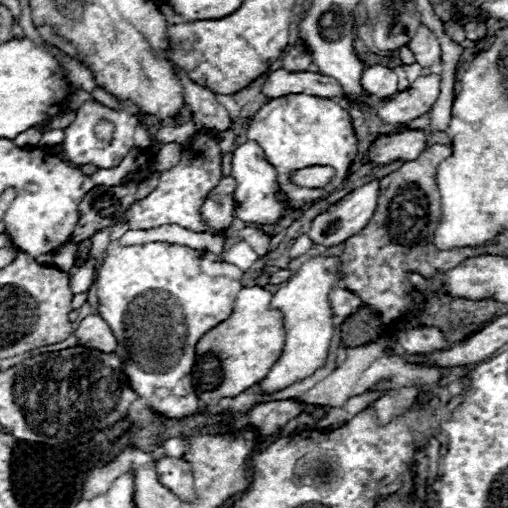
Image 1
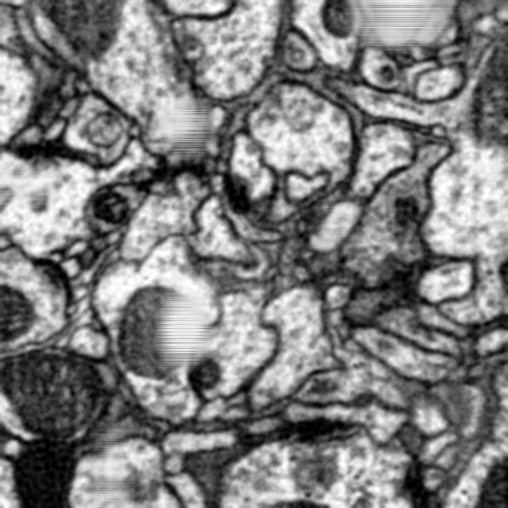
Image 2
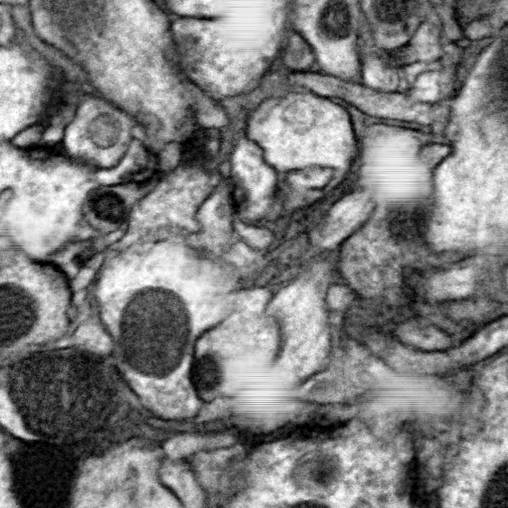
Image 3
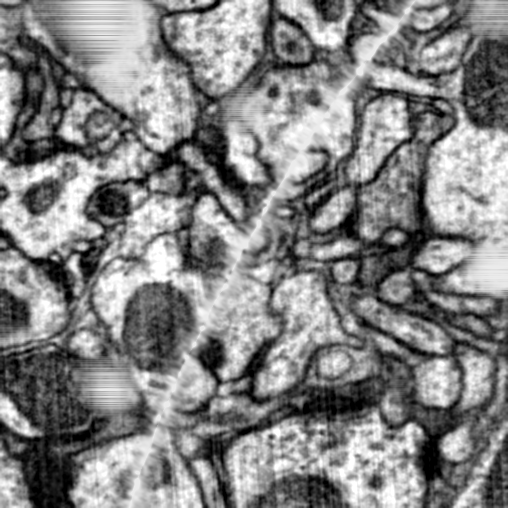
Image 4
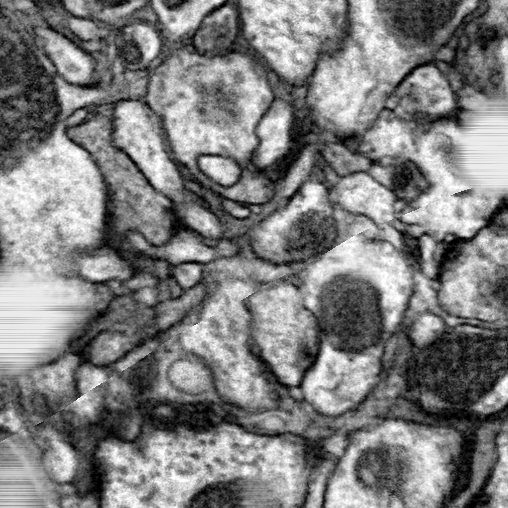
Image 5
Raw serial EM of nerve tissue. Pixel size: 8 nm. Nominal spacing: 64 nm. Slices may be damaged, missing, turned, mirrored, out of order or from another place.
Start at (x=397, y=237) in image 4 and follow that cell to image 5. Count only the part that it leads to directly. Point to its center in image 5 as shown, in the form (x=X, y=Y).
(x=183, y=247)

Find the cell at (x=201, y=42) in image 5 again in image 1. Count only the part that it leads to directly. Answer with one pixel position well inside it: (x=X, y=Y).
(x=297, y=59)

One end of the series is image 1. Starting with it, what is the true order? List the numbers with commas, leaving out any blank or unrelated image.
1, 3, 2, 4, 5

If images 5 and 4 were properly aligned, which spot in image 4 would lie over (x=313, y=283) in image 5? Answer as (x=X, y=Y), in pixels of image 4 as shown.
(x=193, y=295)

